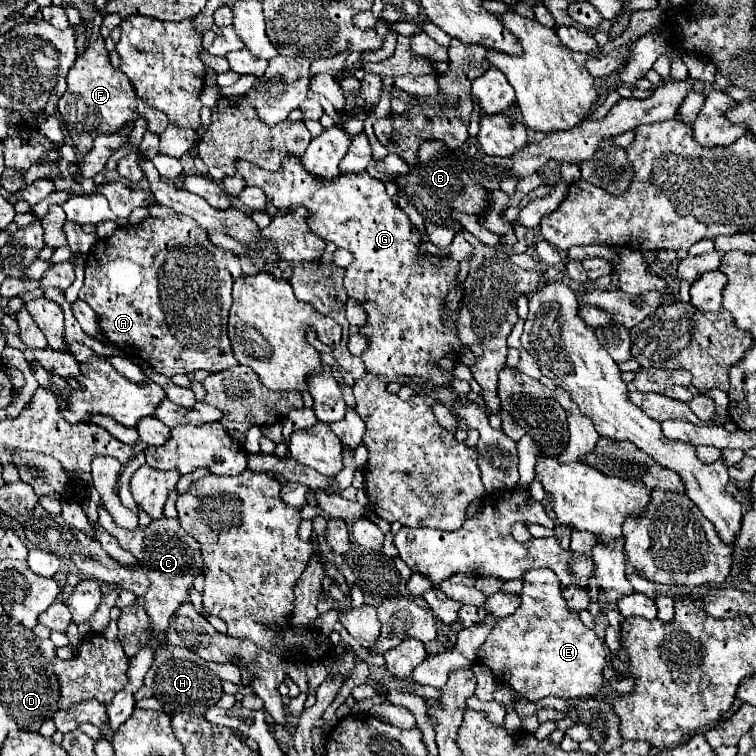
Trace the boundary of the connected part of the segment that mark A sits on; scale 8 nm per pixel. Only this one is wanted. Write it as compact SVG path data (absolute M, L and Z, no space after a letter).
M147 217L137 225L118 228L111 237L93 245L85 259L85 285L79 291L79 299L97 313L99 329L111 345L129 357L143 359L157 373L167 377L197 369L215 373L239 363L227 341L227 315L233 301L233 281L241 275L239 255L213 245L191 217Z

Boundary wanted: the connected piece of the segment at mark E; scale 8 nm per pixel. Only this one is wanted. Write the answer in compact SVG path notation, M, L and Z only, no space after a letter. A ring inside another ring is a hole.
M531 569L523 577L520 601L525 601L525 617L513 613L497 621L489 639L479 647L477 659L487 665L493 675L511 685L529 701L543 697L579 699L591 697L603 683L605 645L593 629L585 627L577 613L567 609L563 585L551 569Z

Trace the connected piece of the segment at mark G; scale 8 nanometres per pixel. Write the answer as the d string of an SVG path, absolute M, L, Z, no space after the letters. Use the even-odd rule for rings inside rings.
M285 157L283 165L279 171L271 173L265 169L259 169L257 165L251 165L249 161L235 161L237 173L245 179L247 185L261 187L275 207L289 209L289 207L303 207L309 211L309 217L305 219L307 225L315 235L319 235L323 241L333 241L337 247L343 247L355 255L353 263L345 267L345 291L349 297L359 301L365 311L367 311L367 325L359 329L361 335L369 339L369 349L361 355L365 367L369 373L377 377L387 377L387 379L399 379L399 377L409 377L415 383L421 383L429 379L431 383L437 385L437 391L425 389L433 399L441 403L453 403L457 395L445 387L447 381L453 379L451 369L455 365L457 353L463 349L463 345L457 339L455 331L455 321L459 315L459 301L463 297L463 289L455 287L455 277L459 271L457 261L447 259L445 253L441 255L441 265L433 267L427 259L425 253L419 247L419 231L415 225L409 221L409 217L395 205L395 201L387 195L385 185L371 177L367 171L363 173L339 173L333 179L321 179L321 177L311 177L303 169L301 157ZM443 299L447 299L447 309L449 309L449 319L441 321L441 305Z

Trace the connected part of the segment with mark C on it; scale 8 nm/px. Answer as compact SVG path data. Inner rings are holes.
M99 505L99 525L103 525L111 535L115 535L115 539L119 541L119 545L131 553L137 561L139 561L139 569L143 573L147 573L151 585L149 585L149 593L145 593L143 597L139 597L135 603L141 605L145 609L145 613L149 615L151 619L151 643L143 645L139 649L139 653L135 653L135 657L129 659L129 669L127 669L127 677L129 677L129 683L125 685L123 691L119 691L111 705L107 705L107 715L109 715L109 725L113 731L117 731L117 727L127 721L133 713L133 707L135 707L135 699L133 699L133 693L143 687L143 677L147 673L147 669L151 667L151 661L155 657L155 651L159 645L167 645L167 631L169 631L169 623L171 623L171 617L175 615L175 611L179 609L179 605L187 603L189 601L189 591L193 587L193 581L195 577L203 575L205 569L203 569L203 557L201 557L201 549L199 549L199 543L179 525L179 519L171 519L171 517L159 517L159 519L151 519L151 523L147 527L137 527L135 531L129 531L129 529L123 529L123 527L117 527L113 521L111 521L111 515L105 511L103 505Z

